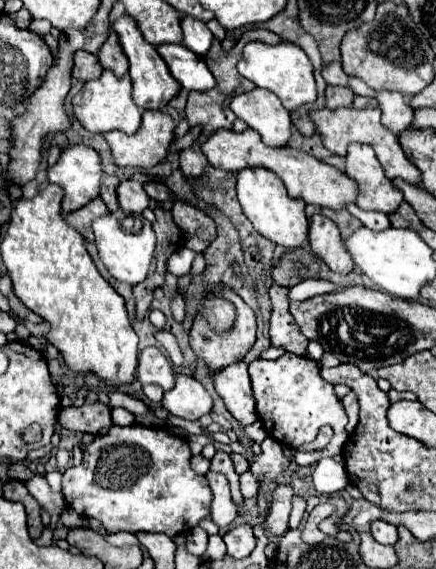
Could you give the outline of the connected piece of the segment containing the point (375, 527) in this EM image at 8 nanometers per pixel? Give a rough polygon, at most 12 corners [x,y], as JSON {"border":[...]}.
{"border":[[376,520],[372,536],[380,544],[396,544],[398,528]]}

